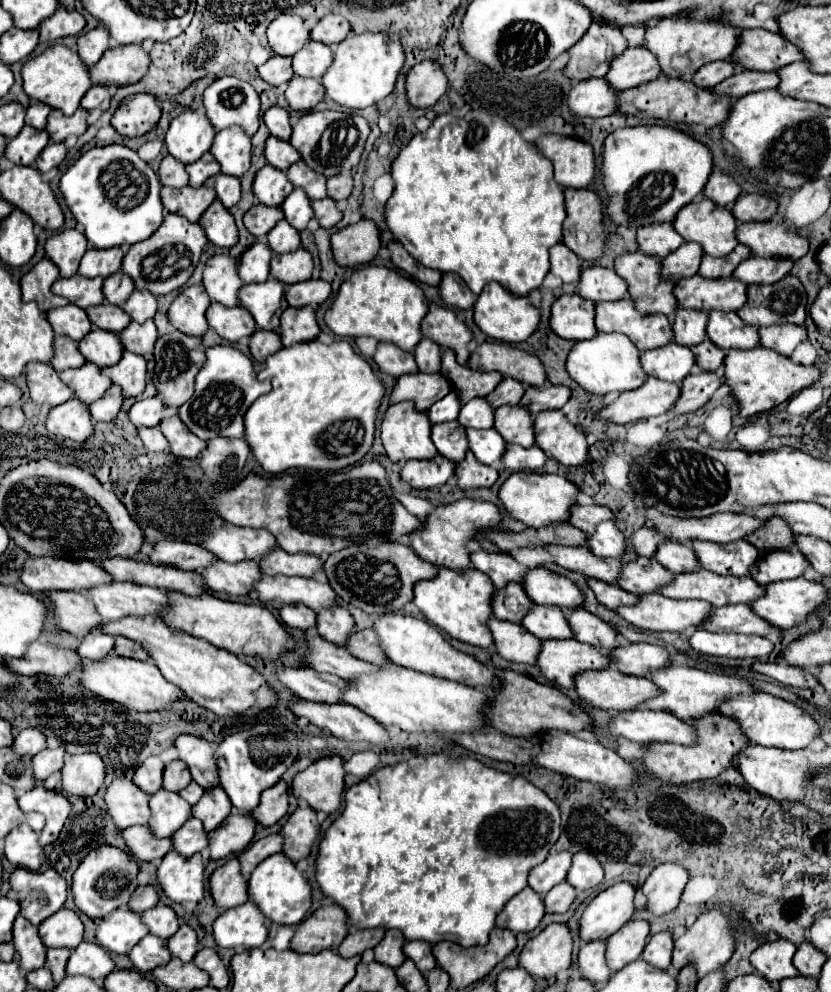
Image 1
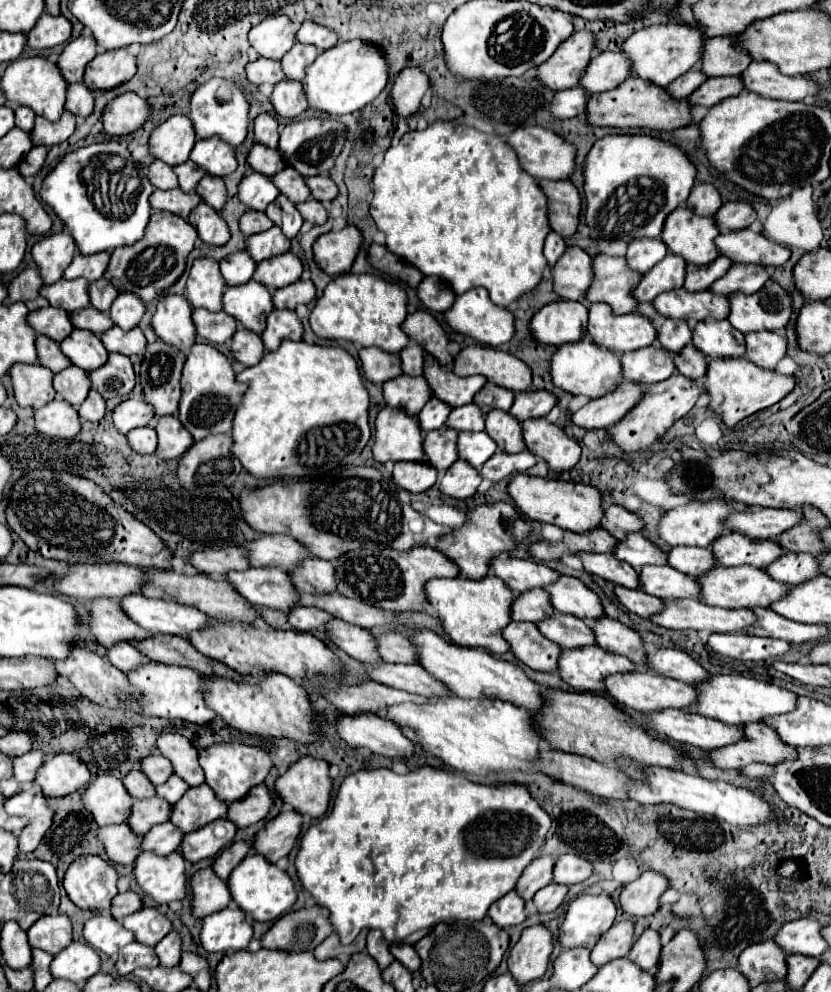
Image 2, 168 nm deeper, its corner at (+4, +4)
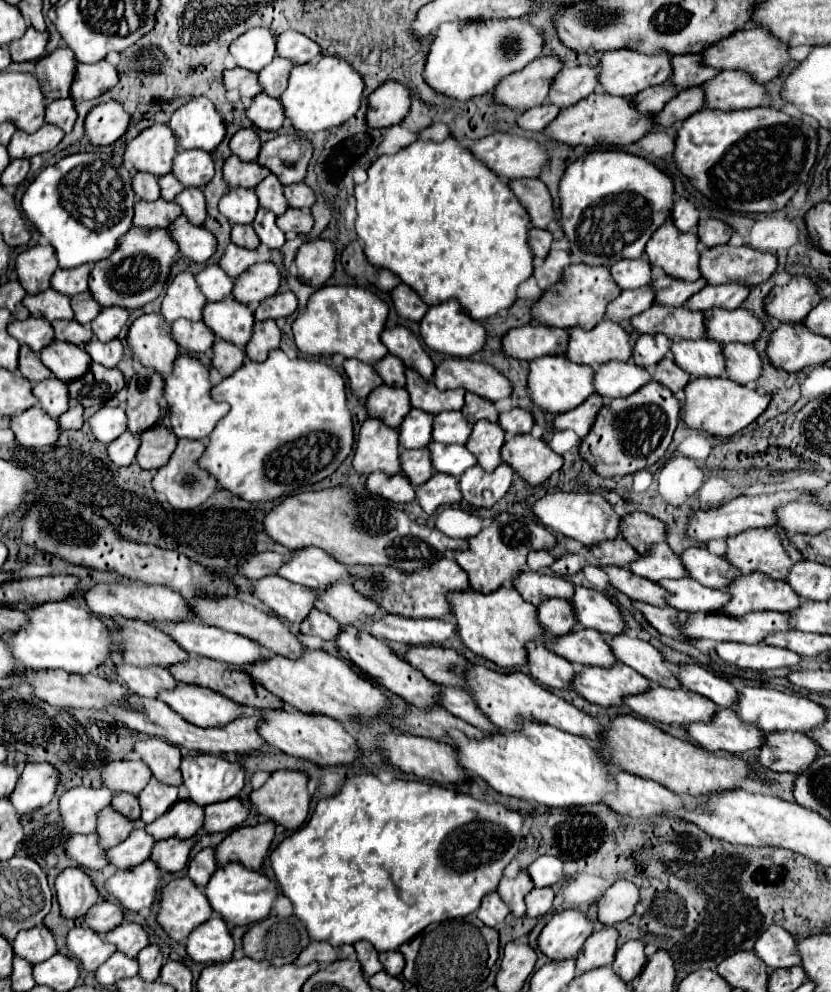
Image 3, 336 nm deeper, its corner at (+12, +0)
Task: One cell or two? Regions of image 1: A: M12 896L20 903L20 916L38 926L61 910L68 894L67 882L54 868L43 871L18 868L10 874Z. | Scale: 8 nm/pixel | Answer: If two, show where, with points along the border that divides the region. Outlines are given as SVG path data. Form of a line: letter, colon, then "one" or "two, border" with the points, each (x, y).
A: one

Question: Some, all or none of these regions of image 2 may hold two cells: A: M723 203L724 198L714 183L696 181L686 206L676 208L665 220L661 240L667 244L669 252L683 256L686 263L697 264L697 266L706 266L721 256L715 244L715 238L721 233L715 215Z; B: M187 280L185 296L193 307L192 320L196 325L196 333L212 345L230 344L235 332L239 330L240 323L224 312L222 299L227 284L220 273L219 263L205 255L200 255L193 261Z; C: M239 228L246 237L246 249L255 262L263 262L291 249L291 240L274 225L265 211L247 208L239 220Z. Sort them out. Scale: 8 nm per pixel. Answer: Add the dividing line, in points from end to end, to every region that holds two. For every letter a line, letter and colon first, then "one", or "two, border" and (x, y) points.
A: two, border (685, 206), (700, 215), (711, 215), (714, 217)
B: two, border (193, 309), (195, 307), (204, 307), (209, 311), (223, 309)
C: two, border (274, 225), (260, 231), (246, 237)

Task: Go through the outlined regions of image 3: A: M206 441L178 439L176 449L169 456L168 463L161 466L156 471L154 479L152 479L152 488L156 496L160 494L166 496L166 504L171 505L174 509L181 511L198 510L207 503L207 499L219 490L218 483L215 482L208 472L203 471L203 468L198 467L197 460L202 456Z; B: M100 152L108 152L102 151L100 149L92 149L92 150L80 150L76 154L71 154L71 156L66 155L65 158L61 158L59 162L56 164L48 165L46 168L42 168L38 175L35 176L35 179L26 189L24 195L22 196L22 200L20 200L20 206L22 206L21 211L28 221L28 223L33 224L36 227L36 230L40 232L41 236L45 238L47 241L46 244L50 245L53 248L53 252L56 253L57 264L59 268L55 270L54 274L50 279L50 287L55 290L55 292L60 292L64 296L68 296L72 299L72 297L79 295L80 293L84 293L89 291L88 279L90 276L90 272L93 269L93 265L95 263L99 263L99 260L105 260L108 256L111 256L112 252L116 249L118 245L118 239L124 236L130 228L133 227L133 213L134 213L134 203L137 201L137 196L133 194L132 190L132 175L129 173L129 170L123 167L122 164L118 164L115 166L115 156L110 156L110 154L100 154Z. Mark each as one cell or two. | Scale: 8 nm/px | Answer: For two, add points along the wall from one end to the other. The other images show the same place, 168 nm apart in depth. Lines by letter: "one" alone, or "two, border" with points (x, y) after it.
A: one
B: two, border (92, 265), (90, 263), (83, 263), (80, 266), (66, 269), (59, 267)

